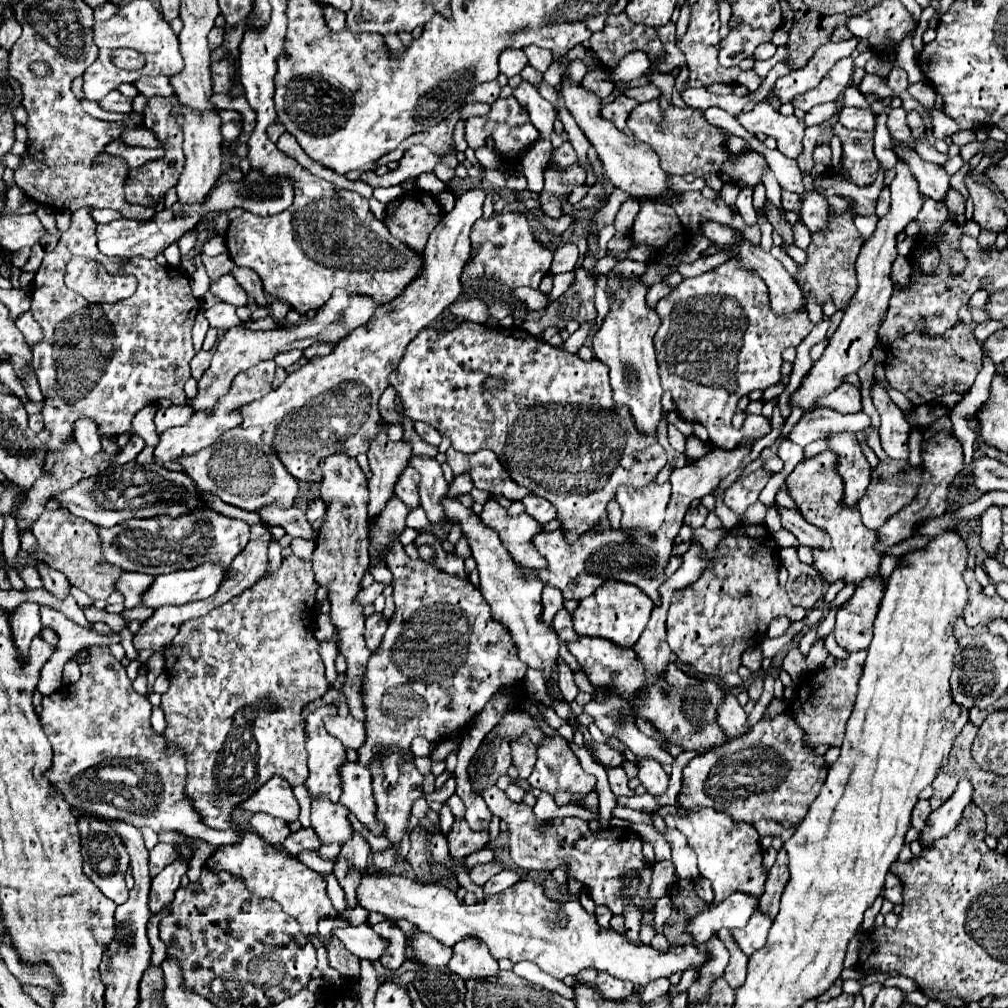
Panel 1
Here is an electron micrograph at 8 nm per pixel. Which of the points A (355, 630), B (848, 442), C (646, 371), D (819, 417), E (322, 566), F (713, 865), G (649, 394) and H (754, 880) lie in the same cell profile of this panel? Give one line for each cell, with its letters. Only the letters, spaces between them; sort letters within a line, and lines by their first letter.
A E
B
C G
D
F H

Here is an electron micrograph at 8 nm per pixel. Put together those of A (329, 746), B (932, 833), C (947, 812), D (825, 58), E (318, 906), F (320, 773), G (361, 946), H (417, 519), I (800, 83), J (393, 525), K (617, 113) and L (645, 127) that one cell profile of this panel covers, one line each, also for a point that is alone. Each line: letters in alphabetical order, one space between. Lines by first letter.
A F
B C
D I
E
G
H
J
K
L

